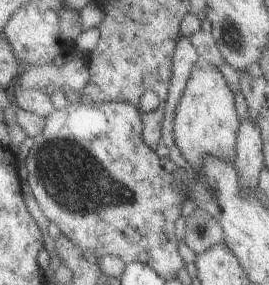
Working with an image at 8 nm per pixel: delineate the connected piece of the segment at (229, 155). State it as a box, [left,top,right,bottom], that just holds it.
[171,62,239,166]

